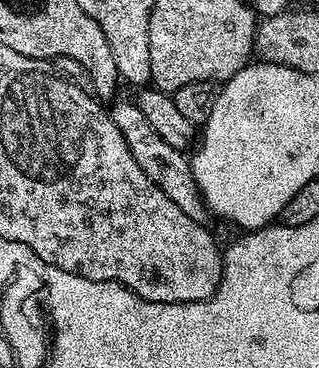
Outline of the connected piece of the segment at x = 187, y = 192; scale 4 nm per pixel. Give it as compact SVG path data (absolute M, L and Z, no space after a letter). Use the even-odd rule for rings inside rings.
M121 100L113 105L115 108L109 109L109 114L116 122L120 134L126 139L128 150L132 150L136 166L140 166L140 170L144 170L144 174L148 174L148 178L152 178L152 182L156 182L156 186L160 186L160 190L164 190L164 194L168 194L168 198L172 198L172 202L176 202L176 206L180 206L180 210L188 214L188 218L192 218L197 224L209 225L212 213L202 201L202 195L190 169L189 159L184 155L183 149L168 146L168 142L164 142L164 138L160 138L160 134L156 134L156 130L148 126L148 118L140 114L137 103L130 101L129 104L128 101Z

